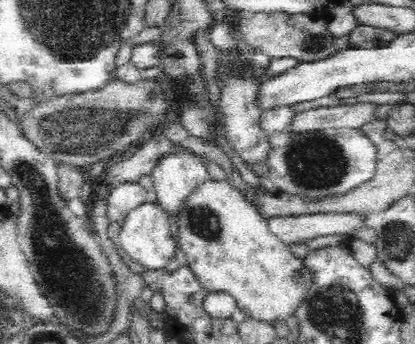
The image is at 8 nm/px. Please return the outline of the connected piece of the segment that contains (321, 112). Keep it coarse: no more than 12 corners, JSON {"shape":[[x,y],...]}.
{"shape":[[379,104],[317,107],[293,115],[288,129],[361,128]]}

